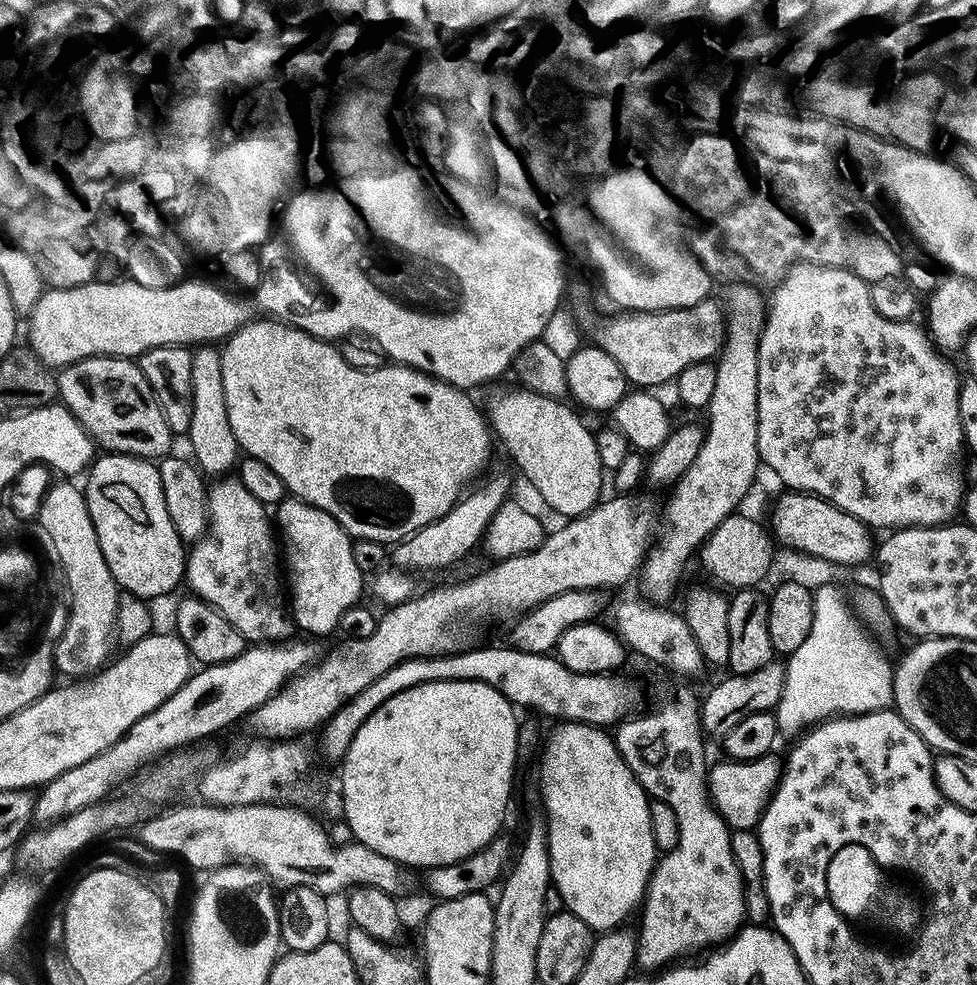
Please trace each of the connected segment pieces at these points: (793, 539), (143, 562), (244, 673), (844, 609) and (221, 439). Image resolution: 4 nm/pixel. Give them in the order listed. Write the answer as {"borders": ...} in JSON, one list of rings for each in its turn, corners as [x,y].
{"borders":[[[[788,490],[783,494],[785,496],[778,497],[772,508],[772,524],[770,523],[771,535],[779,543],[781,540],[786,547],[793,548],[796,552],[805,552],[808,556],[817,556],[832,564],[864,564],[873,559],[873,533],[867,524],[846,514],[846,510],[834,506],[830,501],[811,496],[809,492]]],[[[107,453],[97,457],[89,467],[88,482],[84,485],[84,499],[88,502],[90,518],[98,534],[98,546],[102,546],[102,558],[110,566],[110,574],[123,591],[142,600],[155,602],[159,596],[175,590],[186,576],[186,544],[180,539],[170,513],[166,510],[166,498],[162,494],[159,467],[147,458],[126,454]]],[[[292,638],[287,642],[260,642],[255,646],[245,647],[244,653],[230,662],[209,664],[193,671],[188,681],[173,696],[166,698],[166,702],[162,702],[162,706],[150,710],[150,714],[138,718],[138,722],[134,722],[134,726],[130,726],[128,733],[118,742],[114,742],[114,746],[110,746],[106,750],[102,750],[102,754],[82,762],[82,766],[74,766],[62,774],[58,774],[58,778],[43,785],[39,789],[40,796],[38,792],[34,800],[35,823],[47,826],[55,824],[57,821],[63,821],[65,816],[70,816],[84,807],[90,807],[94,803],[103,801],[109,795],[107,792],[111,788],[118,787],[127,776],[134,775],[143,764],[151,765],[161,758],[167,757],[173,750],[183,749],[180,748],[183,744],[190,744],[194,740],[202,739],[203,736],[212,736],[215,732],[230,727],[235,720],[243,721],[248,713],[266,703],[278,689],[283,688],[292,677],[304,671],[317,659],[318,653],[316,653],[315,646],[307,644],[307,642],[312,642],[307,639],[304,639],[305,641],[296,639]]],[[[824,584],[814,592],[814,622],[806,642],[798,646],[787,657],[784,664],[782,698],[774,709],[776,727],[781,733],[800,734],[809,726],[833,716],[860,716],[864,712],[882,712],[893,707],[894,686],[892,685],[893,661],[884,657],[884,652],[871,640],[869,629],[856,618],[846,596],[832,584]]],[[[200,346],[192,352],[190,366],[190,386],[192,387],[192,417],[186,440],[192,447],[191,459],[208,478],[220,478],[237,467],[238,445],[234,430],[230,430],[230,418],[226,414],[226,393],[222,390],[222,366],[220,354],[215,347]]]]}

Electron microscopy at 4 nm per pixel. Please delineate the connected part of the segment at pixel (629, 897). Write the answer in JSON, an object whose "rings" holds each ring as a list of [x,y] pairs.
{"rings":[[[560,722],[555,726],[557,728],[549,734],[548,741],[544,744],[544,761],[540,764],[540,796],[544,799],[542,812],[546,817],[548,826],[548,853],[550,854],[550,870],[552,871],[554,892],[555,895],[557,892],[564,899],[563,907],[578,918],[582,918],[582,922],[586,922],[586,926],[592,929],[593,933],[611,932],[612,929],[621,927],[625,923],[624,919],[632,911],[635,913],[641,907],[644,892],[648,888],[648,880],[656,866],[658,849],[654,842],[654,834],[650,830],[650,810],[648,809],[650,797],[638,782],[638,778],[634,778],[630,766],[626,766],[622,754],[616,749],[615,739],[603,727],[569,722]]]}

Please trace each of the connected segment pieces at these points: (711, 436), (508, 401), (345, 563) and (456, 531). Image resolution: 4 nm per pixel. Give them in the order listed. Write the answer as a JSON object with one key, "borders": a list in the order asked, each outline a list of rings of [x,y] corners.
{"borders":[[[[729,283],[722,307],[725,313],[724,346],[717,355],[717,381],[708,403],[705,439],[694,462],[671,487],[670,498],[660,516],[660,527],[641,564],[638,581],[641,595],[653,604],[665,605],[688,560],[722,521],[733,515],[751,490],[760,471],[758,438],[758,342],[766,319],[766,302],[757,287]]],[[[496,382],[487,389],[488,393],[482,400],[482,411],[494,433],[495,439],[504,443],[510,459],[516,463],[516,472],[530,480],[531,485],[543,495],[549,506],[556,512],[566,514],[570,518],[583,516],[596,503],[599,503],[601,494],[600,483],[605,483],[606,476],[600,466],[598,446],[593,429],[584,425],[575,407],[570,408],[564,400],[555,400],[543,396],[523,386],[503,388],[503,383]]],[[[285,498],[281,504],[275,505],[274,524],[282,541],[282,564],[286,569],[286,584],[290,589],[290,615],[295,627],[300,628],[309,637],[324,636],[327,632],[336,632],[340,627],[340,619],[347,608],[352,608],[361,599],[360,591],[365,591],[366,576],[358,570],[352,553],[353,537],[326,510],[305,500]]],[[[500,472],[494,473],[485,484],[479,484],[471,489],[472,493],[469,491],[467,495],[457,500],[445,516],[422,526],[422,530],[418,530],[413,536],[407,536],[405,540],[399,541],[391,549],[391,563],[404,570],[425,568],[426,571],[432,572],[435,568],[446,568],[462,559],[475,544],[477,547],[483,541],[484,531],[488,528],[493,514],[510,496],[509,477],[504,477]]]]}

